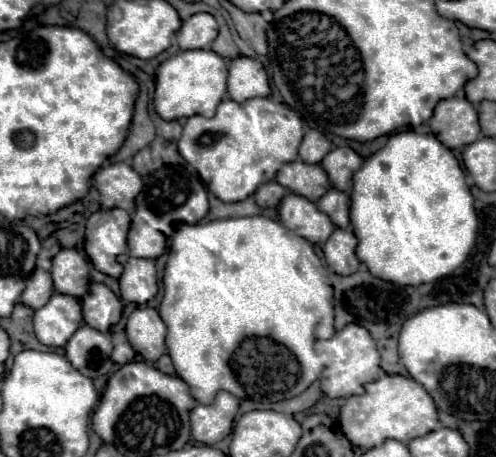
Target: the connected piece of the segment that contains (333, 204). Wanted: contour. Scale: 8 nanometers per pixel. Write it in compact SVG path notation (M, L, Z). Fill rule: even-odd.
M330 188L322 200L318 200L318 208L330 216L330 220L338 228L350 226L350 196L344 192L338 192L336 188Z

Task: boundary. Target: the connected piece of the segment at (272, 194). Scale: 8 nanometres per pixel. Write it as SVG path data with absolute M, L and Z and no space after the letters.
M270 182L270 184L264 184L262 188L258 188L254 198L260 208L276 208L280 204L280 200L284 198L284 194L286 194L286 188L282 188L278 182Z

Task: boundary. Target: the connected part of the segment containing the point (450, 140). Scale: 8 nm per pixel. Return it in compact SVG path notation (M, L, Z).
M466 98L440 100L430 120L430 130L448 148L462 148L480 138L480 124L474 106Z

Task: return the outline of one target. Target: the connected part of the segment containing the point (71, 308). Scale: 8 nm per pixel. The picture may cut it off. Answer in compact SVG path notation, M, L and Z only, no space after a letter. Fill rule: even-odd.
M54 292L50 302L34 312L36 338L46 346L64 346L80 326L82 308L74 296Z

